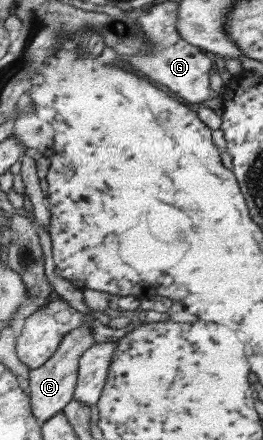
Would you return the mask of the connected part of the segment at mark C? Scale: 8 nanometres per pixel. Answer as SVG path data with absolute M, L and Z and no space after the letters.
M89 313L83 314L85 322L81 327L71 330L65 337L61 338L55 352L39 368L30 369L28 372L28 386L25 390L29 397L31 414L40 424L62 412L65 404L72 398L76 385L77 363L83 351L95 344L94 336L90 330L89 321L92 316Z

